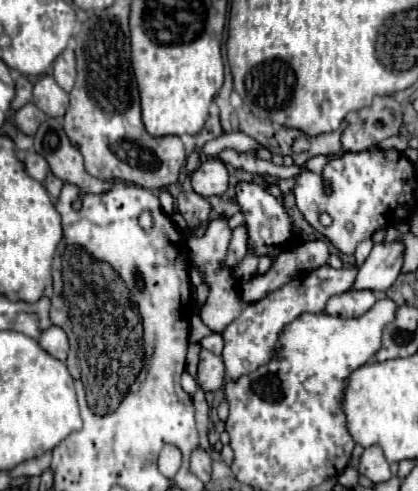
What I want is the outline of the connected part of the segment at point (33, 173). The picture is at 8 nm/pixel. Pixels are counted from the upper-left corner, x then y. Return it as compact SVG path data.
M37 152L27 154L25 160L23 160L23 166L25 166L27 174L29 174L31 178L39 180L39 182L43 182L43 180L45 180L45 174L49 172L49 164L47 164L47 160L45 160L43 156L39 156Z

